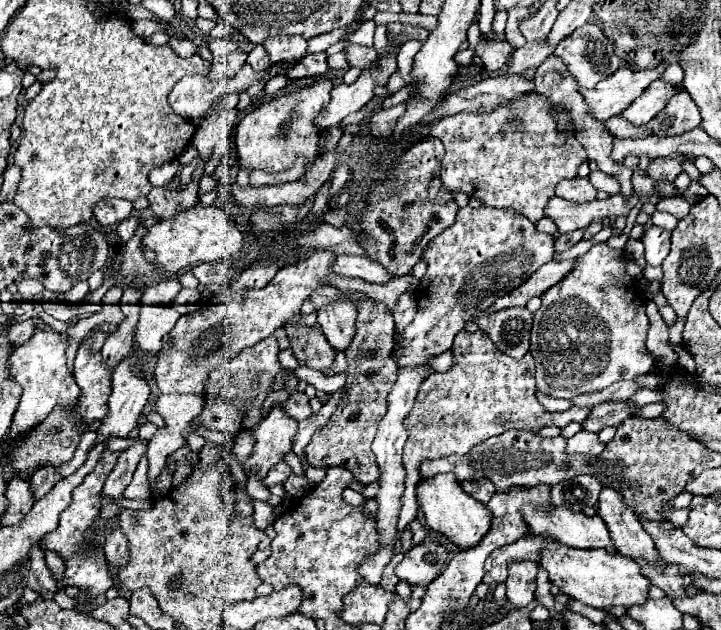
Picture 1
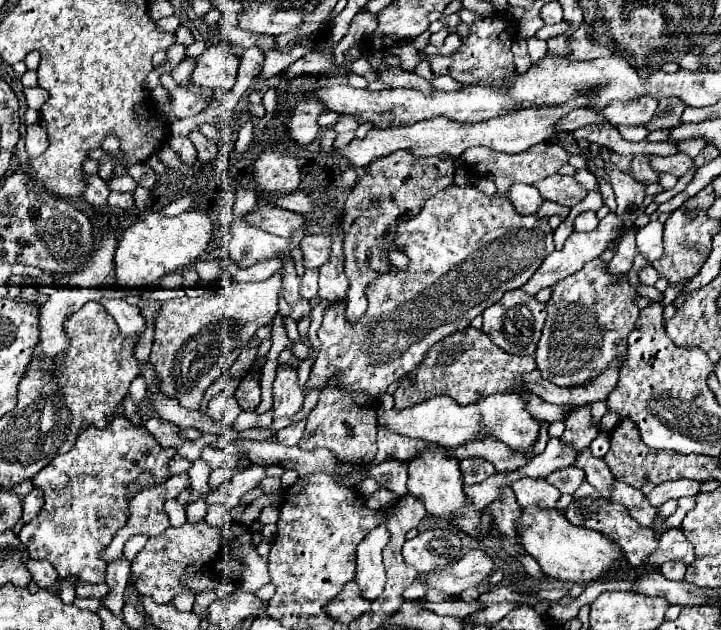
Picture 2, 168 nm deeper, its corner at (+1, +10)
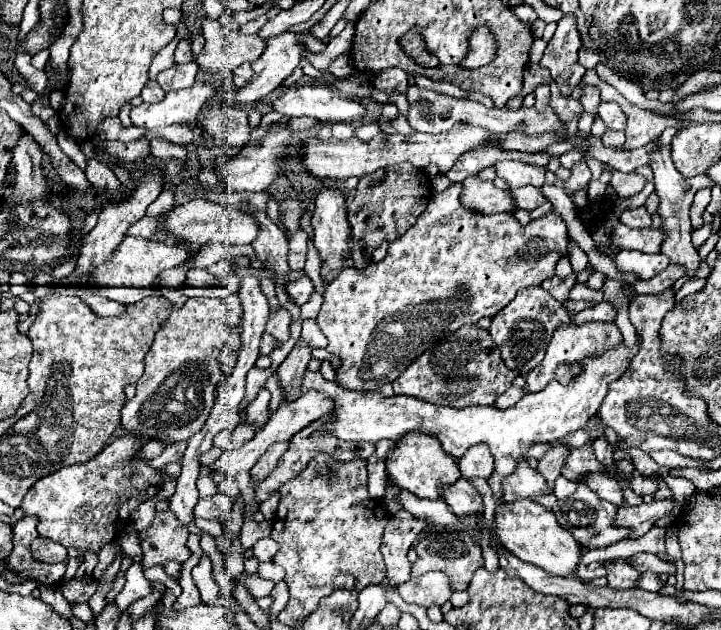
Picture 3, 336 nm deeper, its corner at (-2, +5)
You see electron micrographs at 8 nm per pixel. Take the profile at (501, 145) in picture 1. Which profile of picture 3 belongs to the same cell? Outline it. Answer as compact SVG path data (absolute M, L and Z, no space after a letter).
M498 161L494 163L494 169L498 177L502 177L508 183L510 189L524 185L542 187L546 183L546 167L540 165L530 165L522 161Z

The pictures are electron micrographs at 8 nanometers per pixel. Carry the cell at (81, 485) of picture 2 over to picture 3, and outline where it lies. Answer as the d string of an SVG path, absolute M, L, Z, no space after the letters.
M120 435L90 461L64 467L34 483L22 501L22 509L26 515L36 515L40 519L36 527L38 535L52 539L66 549L78 549L80 559L84 559L86 551L98 553L106 543L122 537L124 529L130 525L132 511L154 497L166 481L176 481L176 477L162 473L162 469L150 467L148 459L138 457L136 453L142 447L142 439Z

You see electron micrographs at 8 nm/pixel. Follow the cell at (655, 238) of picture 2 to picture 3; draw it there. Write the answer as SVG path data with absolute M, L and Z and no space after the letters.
M628 249L620 251L614 257L614 261L620 271L632 271L638 275L638 279L650 279L658 275L662 269L666 269L666 265L670 263L662 253L646 255L642 251L628 251Z

